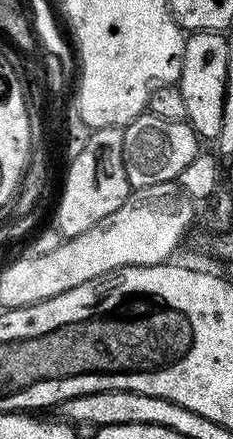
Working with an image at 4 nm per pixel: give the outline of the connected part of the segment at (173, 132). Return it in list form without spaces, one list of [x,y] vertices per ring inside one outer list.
[[[144,113],[122,128],[122,133],[125,173],[132,188],[178,180],[181,169],[201,154],[201,140],[186,121],[165,121],[165,117]]]

